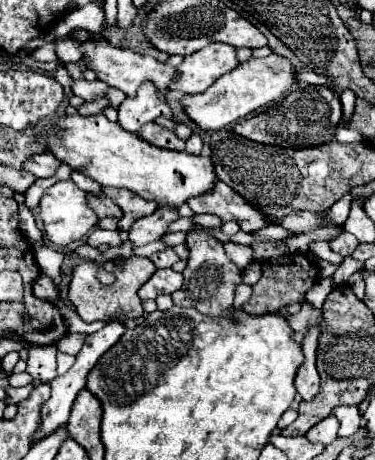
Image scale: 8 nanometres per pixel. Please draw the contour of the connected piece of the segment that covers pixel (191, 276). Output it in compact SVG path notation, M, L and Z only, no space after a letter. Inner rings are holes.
M188 231L186 245L190 249L190 257L188 257L186 268L183 271L184 283L172 295L172 301L178 307L194 307L196 311L200 311L204 315L222 317L228 309L232 309L234 289L238 283L242 283L240 269L226 257L222 243L204 231Z

